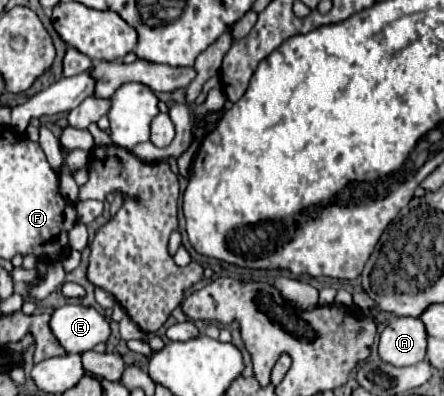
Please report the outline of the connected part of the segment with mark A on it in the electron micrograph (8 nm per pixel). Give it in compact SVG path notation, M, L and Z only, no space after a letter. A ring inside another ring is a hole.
M395 317L379 337L379 357L395 367L415 365L427 355L427 331L415 317Z

